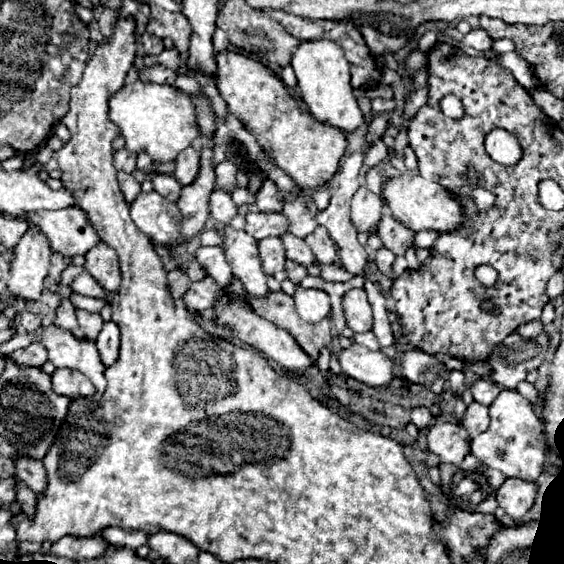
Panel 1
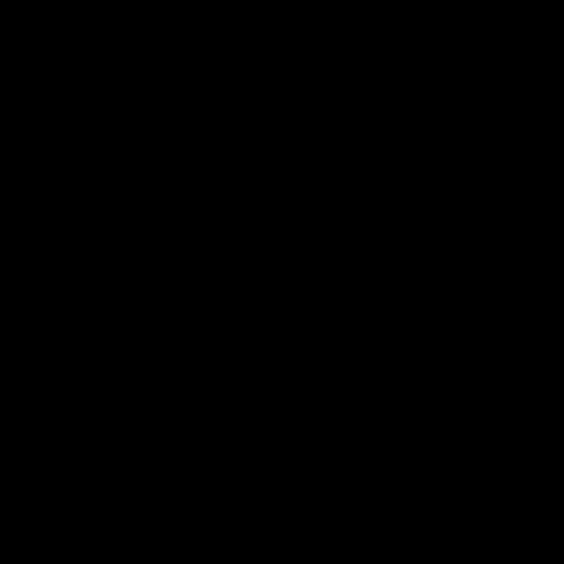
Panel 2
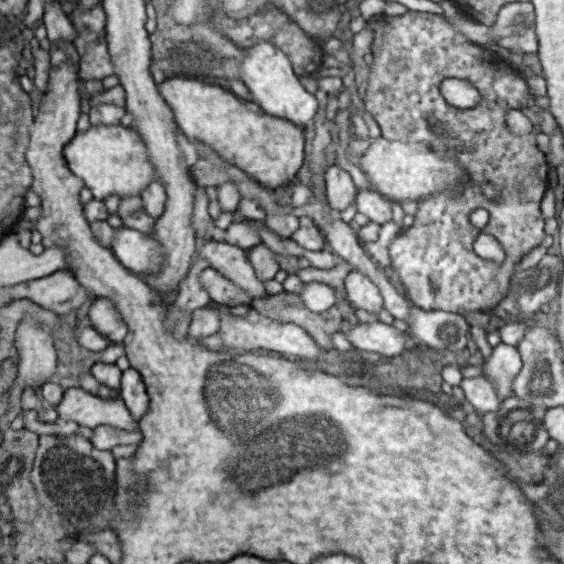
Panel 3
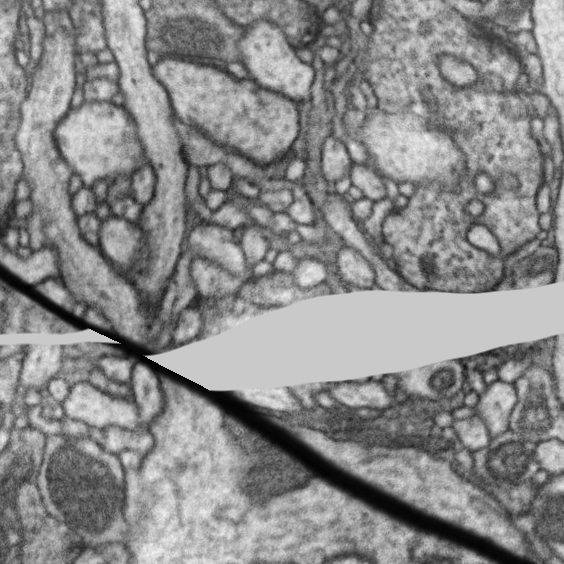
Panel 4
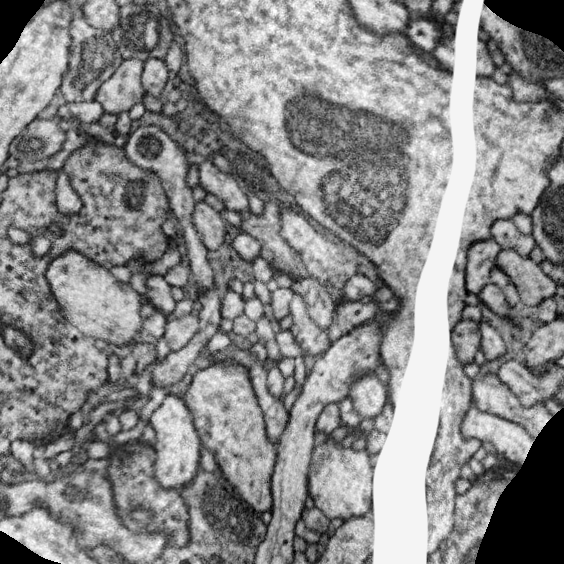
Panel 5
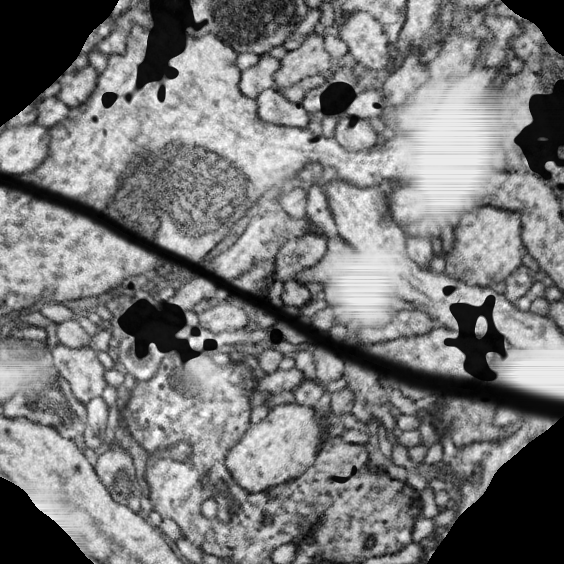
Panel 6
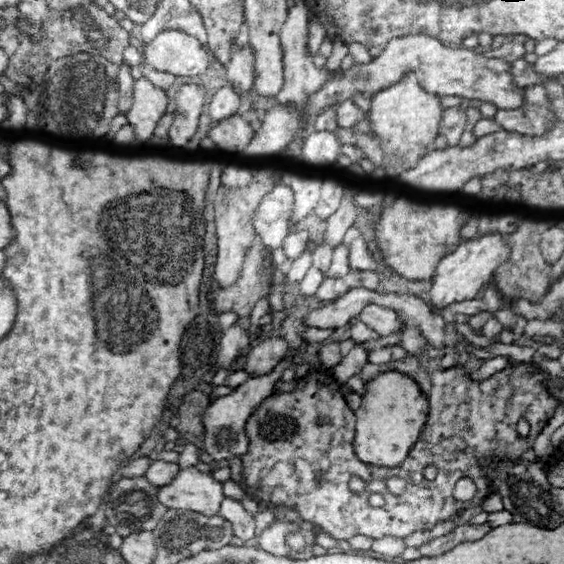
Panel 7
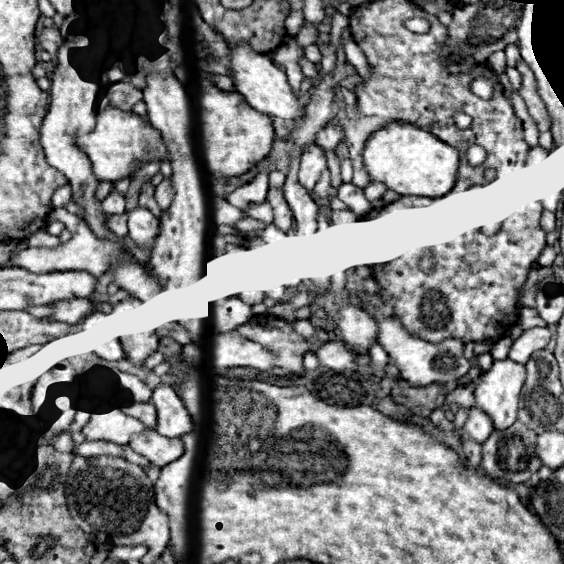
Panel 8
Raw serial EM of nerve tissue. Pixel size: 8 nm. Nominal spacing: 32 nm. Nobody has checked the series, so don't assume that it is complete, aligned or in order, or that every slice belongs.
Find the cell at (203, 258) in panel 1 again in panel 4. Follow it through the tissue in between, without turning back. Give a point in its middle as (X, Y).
(210, 281)

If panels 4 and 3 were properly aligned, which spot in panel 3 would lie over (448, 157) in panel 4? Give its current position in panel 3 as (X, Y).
(453, 172)

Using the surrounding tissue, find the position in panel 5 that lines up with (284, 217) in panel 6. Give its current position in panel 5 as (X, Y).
(346, 278)

